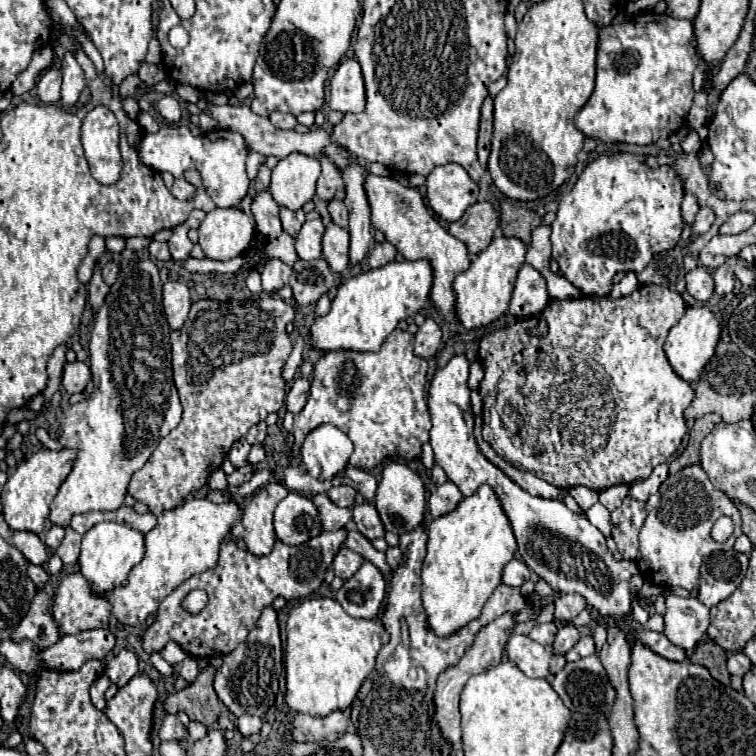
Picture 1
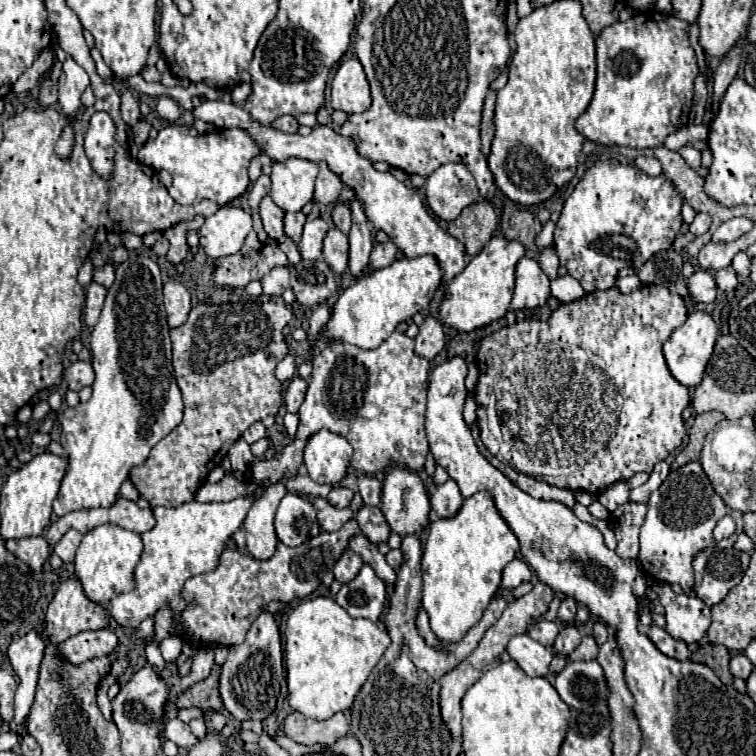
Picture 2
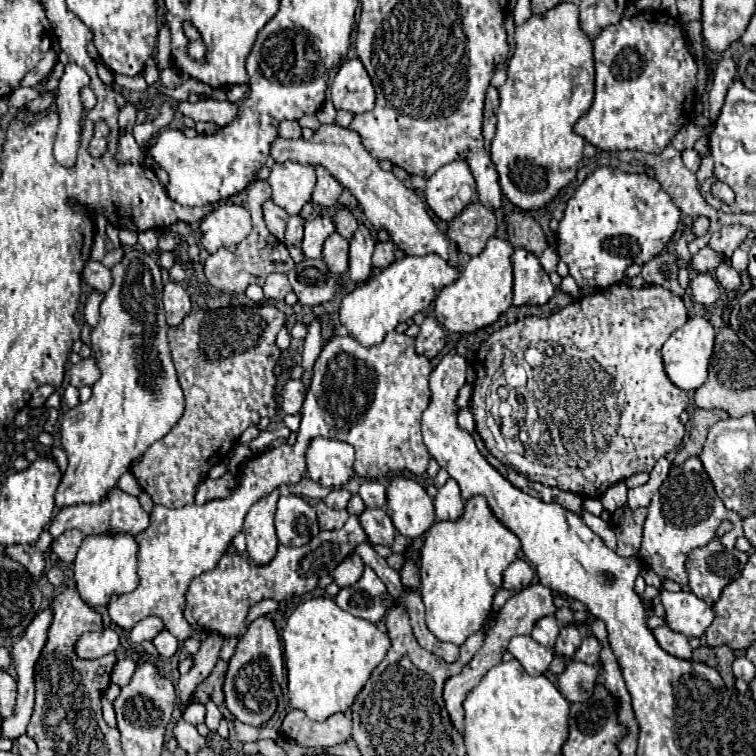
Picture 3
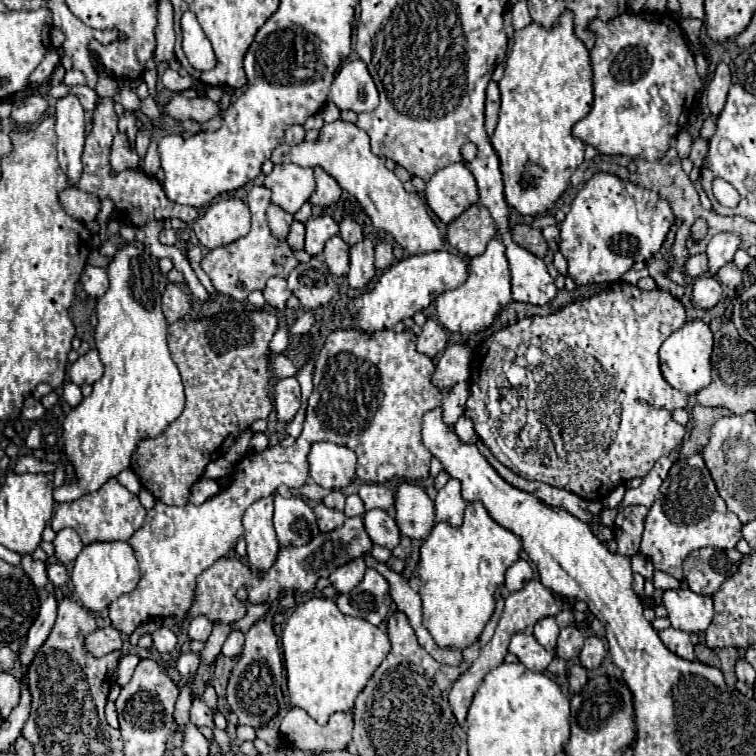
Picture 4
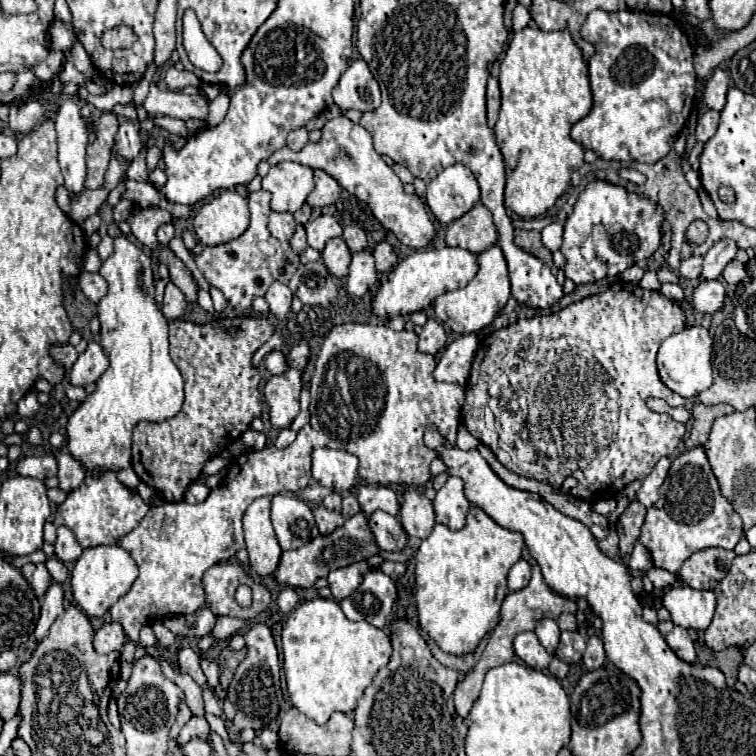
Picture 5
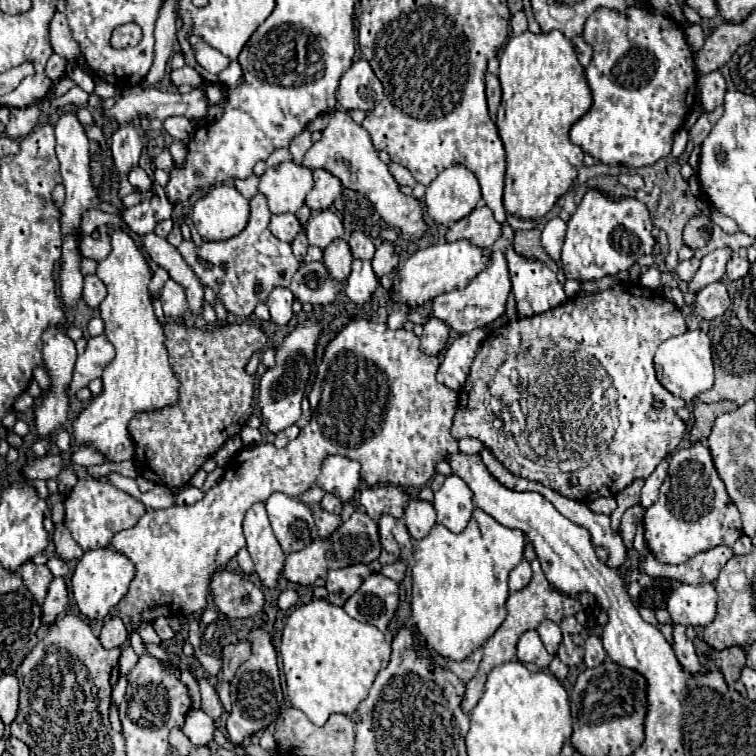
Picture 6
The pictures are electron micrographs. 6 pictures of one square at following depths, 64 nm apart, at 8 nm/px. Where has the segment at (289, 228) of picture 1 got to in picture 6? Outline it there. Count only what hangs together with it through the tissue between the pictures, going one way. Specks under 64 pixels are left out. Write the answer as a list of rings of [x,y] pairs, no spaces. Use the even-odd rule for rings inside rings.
[[[300,232],[300,234],[294,238],[294,242],[292,242],[292,250],[294,250],[294,256],[296,256],[298,260],[302,260],[302,258],[306,256],[306,248],[308,248],[308,240],[306,240],[306,234],[304,234],[304,232]]]

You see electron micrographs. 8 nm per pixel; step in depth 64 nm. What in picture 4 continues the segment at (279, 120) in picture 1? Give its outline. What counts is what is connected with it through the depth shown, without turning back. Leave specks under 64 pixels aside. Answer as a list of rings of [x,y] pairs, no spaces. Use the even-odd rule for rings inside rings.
[[[290,126],[290,128],[286,130],[286,142],[288,142],[290,146],[304,142],[304,136],[306,136],[306,132],[304,132],[302,126]]]

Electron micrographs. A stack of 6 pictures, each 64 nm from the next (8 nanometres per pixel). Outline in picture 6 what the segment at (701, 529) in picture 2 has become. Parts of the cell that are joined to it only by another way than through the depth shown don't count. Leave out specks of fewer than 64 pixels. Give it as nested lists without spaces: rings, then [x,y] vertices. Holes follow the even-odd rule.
[[[696,442],[690,448],[676,450],[670,458],[668,478],[660,488],[660,498],[644,514],[644,540],[650,552],[660,562],[682,564],[708,548],[720,544],[732,546],[740,534],[740,512],[732,504],[724,482],[714,468],[706,442]]]

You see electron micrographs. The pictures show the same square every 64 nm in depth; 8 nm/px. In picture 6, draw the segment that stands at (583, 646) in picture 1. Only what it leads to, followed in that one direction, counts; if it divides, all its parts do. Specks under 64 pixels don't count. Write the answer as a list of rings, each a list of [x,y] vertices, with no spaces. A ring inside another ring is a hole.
[[[590,636],[586,640],[586,648],[584,648],[584,664],[588,668],[594,668],[594,666],[602,664],[604,658],[606,658],[606,652],[602,648],[602,640],[598,636]]]

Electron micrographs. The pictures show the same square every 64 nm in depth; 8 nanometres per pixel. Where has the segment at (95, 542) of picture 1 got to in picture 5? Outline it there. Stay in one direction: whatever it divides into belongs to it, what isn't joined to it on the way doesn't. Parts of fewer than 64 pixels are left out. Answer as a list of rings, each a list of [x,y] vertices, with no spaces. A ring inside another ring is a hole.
[[[118,544],[86,548],[72,570],[72,594],[74,594],[74,600],[88,616],[98,618],[98,616],[104,616],[108,608],[130,590],[136,576],[138,576],[136,562]]]

